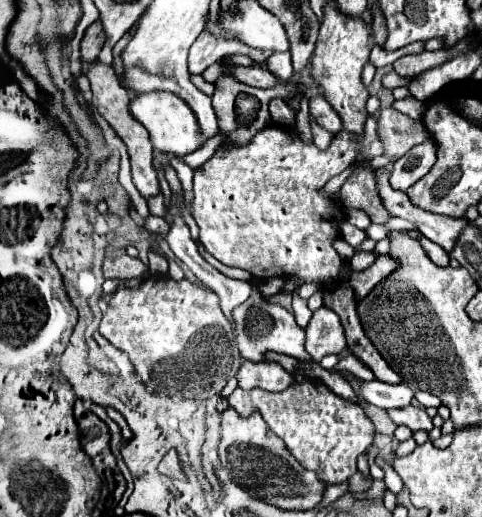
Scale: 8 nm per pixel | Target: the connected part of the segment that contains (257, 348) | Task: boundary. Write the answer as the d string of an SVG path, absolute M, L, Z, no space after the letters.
M257 295L233 309L233 329L237 333L237 347L241 355L253 363L263 361L265 353L269 351L285 353L301 361L311 361L311 357L305 353L305 331L297 325L293 313L289 313L281 305L267 303Z

